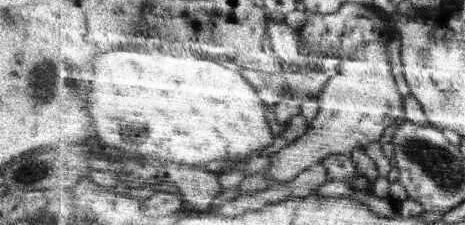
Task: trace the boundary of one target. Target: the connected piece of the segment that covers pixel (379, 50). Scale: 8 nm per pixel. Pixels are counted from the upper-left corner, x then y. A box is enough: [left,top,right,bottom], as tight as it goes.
[264,42,405,185]

